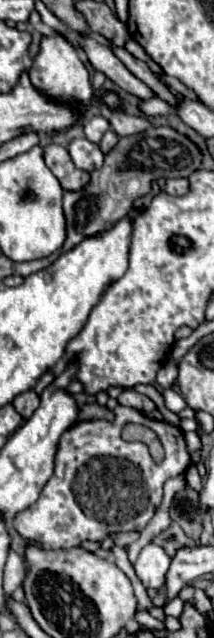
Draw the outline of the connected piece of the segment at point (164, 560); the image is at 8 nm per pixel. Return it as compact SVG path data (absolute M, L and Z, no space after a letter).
M148 544L142 548L138 560L134 562L136 576L146 588L162 590L166 584L166 572L170 568L170 556L154 544Z

